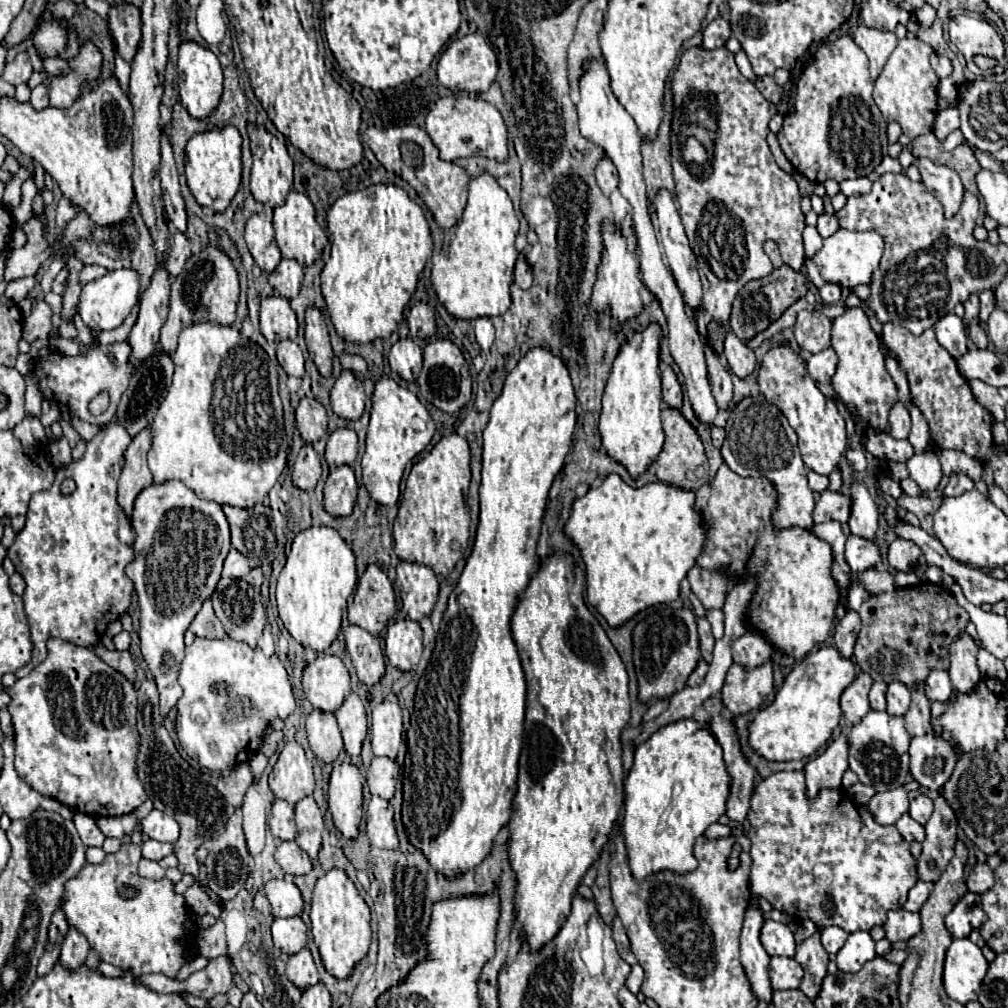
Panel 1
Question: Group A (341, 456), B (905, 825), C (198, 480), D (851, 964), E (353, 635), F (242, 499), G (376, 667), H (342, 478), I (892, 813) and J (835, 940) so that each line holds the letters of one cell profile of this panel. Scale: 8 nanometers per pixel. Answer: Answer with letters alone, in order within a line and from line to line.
A
B
C F
D
E G
H
I
J

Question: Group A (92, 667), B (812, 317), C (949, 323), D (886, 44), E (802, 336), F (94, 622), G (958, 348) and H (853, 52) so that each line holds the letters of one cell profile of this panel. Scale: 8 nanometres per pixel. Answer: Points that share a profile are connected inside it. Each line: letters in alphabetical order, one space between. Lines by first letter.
A
B E
C G
D
F
H

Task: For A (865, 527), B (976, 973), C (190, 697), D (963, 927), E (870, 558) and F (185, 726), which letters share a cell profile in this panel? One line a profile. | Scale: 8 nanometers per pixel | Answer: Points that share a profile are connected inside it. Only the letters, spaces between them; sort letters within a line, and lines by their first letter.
A
B
C F
D
E

